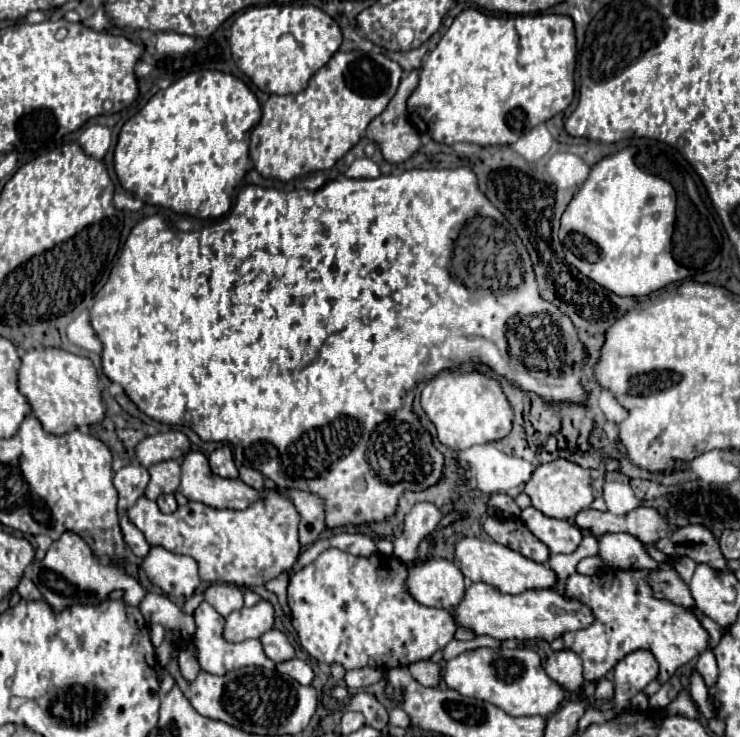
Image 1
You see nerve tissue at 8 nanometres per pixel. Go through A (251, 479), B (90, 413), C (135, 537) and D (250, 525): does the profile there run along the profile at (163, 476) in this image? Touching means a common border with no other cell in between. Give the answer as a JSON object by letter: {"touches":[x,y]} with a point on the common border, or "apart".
{"A":"apart","B":"apart","C":"apart","D":{"touches":[148,498]}}

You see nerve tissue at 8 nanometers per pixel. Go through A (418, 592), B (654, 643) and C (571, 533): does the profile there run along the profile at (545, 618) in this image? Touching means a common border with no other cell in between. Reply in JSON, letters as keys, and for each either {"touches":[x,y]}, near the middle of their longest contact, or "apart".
{"A":{"touches":[461,599]},"B":{"touches":[588,609]},"C":"apart"}

